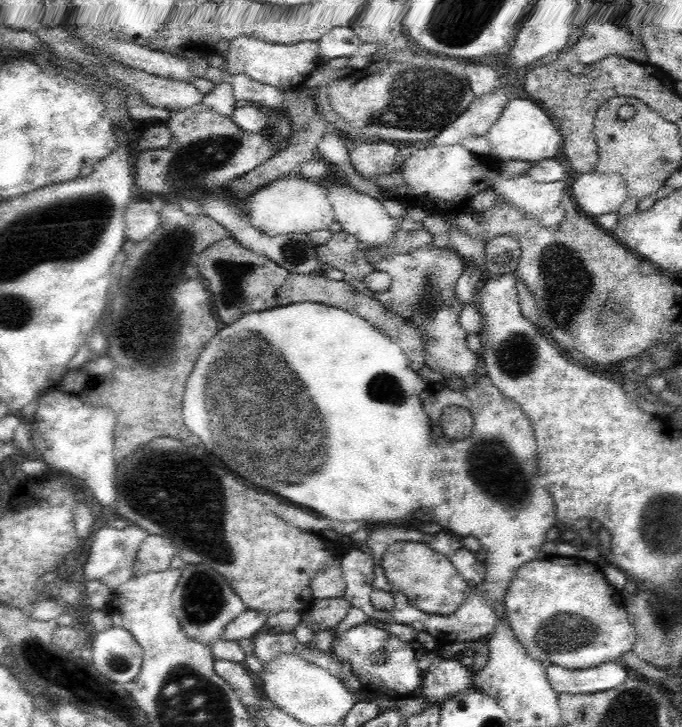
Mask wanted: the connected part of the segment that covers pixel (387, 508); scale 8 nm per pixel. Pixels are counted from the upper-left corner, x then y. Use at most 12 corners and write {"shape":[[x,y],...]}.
{"shape":[[248,312],[184,424],[328,520],[446,492],[426,384],[368,320]]}

